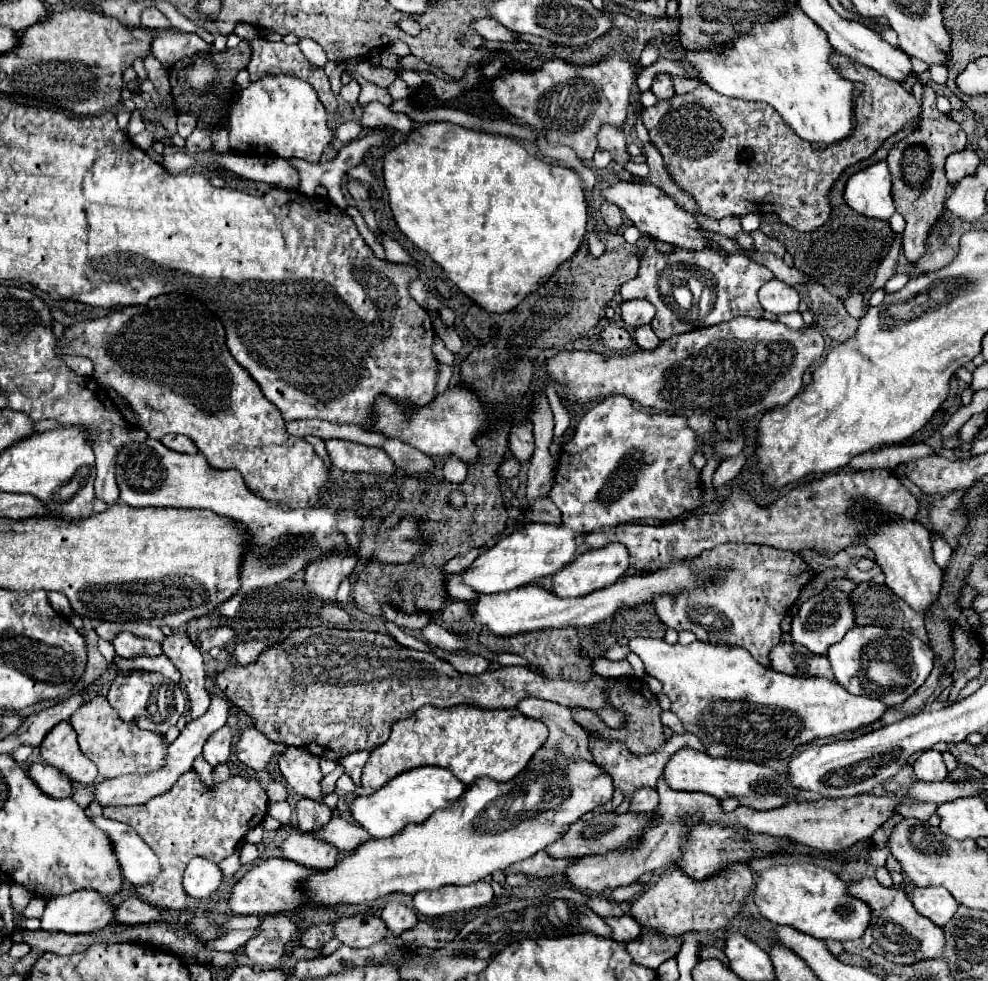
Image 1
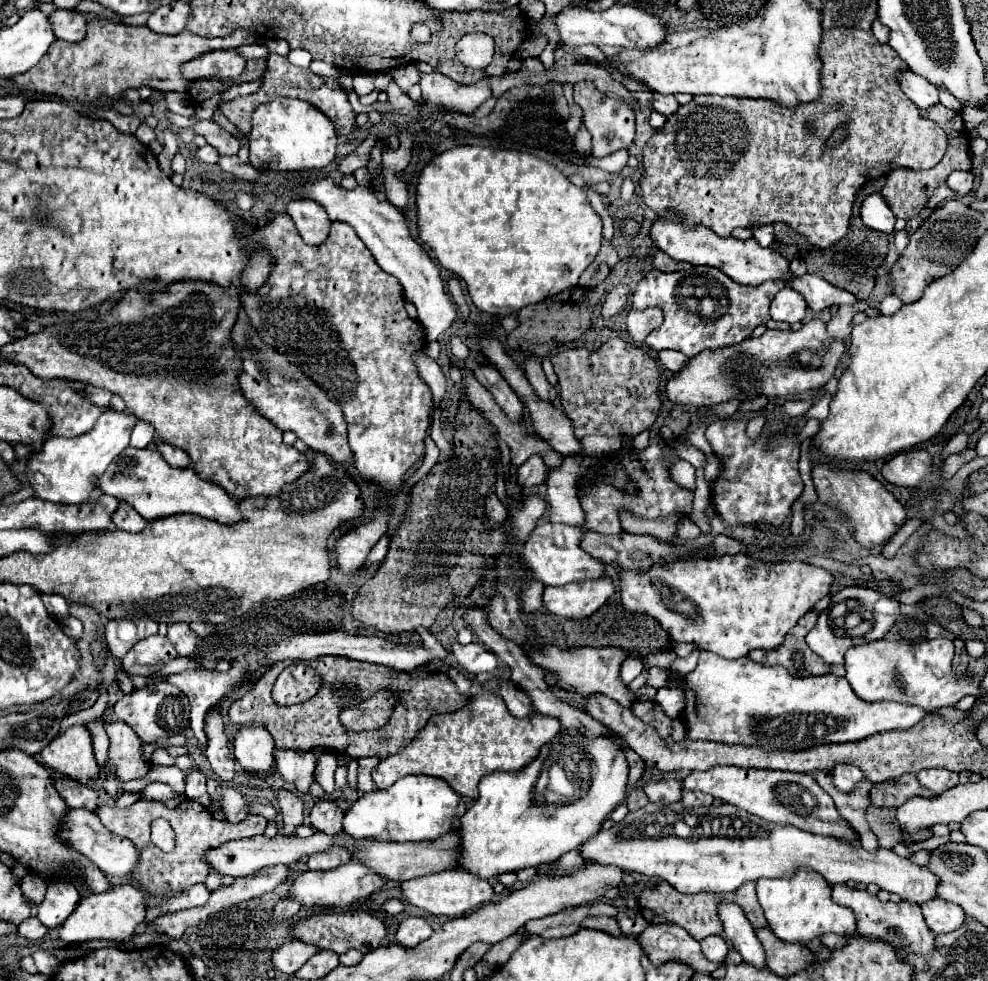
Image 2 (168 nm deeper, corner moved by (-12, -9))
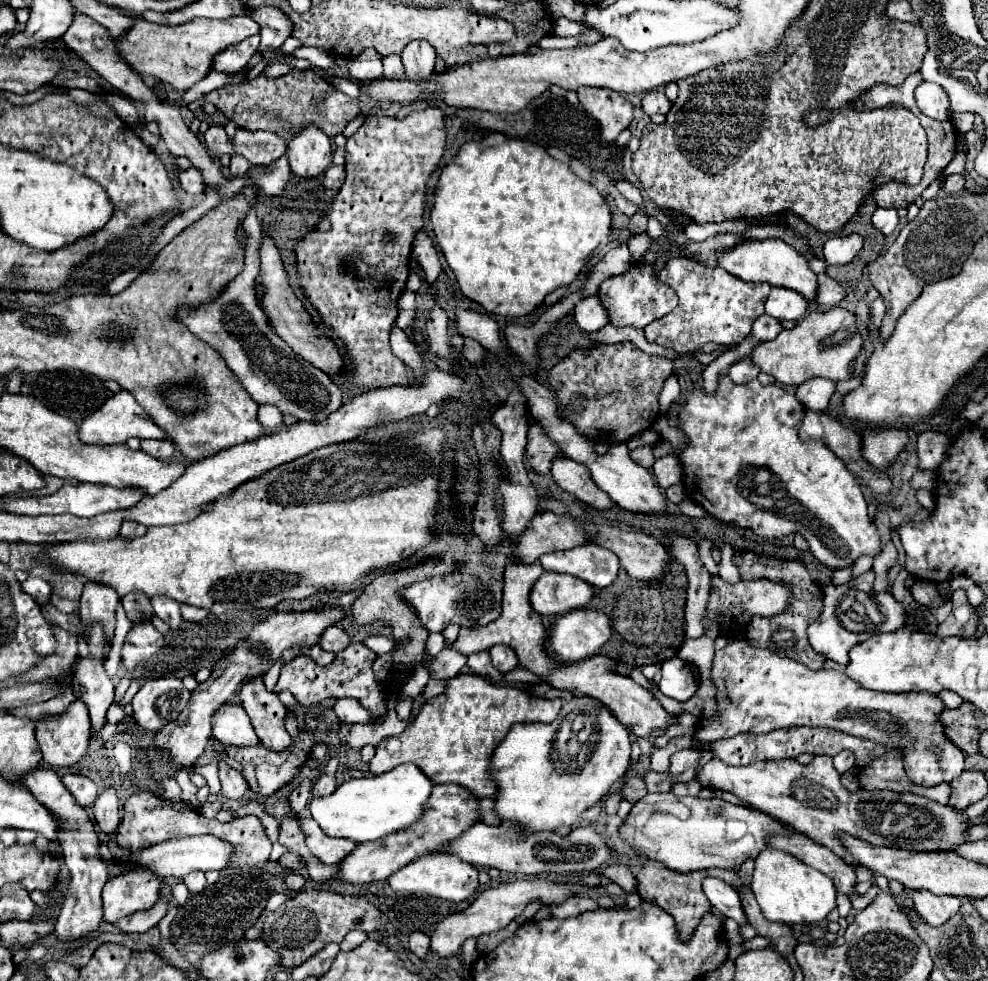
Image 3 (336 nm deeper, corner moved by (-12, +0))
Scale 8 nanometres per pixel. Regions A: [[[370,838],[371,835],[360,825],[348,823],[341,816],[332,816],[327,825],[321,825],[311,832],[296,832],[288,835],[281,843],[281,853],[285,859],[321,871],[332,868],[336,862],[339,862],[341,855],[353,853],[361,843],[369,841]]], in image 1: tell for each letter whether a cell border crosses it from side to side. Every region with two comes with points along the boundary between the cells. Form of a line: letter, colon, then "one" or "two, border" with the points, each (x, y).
A: two, border (311, 832), (312, 835), (320, 840), (331, 844), (340, 855)

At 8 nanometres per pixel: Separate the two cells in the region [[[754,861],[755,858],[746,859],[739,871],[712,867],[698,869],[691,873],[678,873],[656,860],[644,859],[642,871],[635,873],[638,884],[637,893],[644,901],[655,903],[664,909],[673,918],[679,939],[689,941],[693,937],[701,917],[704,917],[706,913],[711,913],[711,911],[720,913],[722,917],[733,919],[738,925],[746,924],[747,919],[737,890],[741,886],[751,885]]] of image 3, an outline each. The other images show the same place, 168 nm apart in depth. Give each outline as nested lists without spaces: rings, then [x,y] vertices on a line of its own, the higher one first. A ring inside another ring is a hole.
[[[755,858],[746,859],[746,861],[742,863],[739,871],[712,867],[708,869],[698,869],[691,873],[678,873],[668,869],[668,867],[665,867],[656,860],[644,859],[642,871],[640,871],[640,873],[636,871],[635,873],[638,884],[637,893],[644,901],[655,903],[655,905],[664,909],[664,911],[673,918],[679,939],[689,941],[691,937],[693,937],[694,930],[697,928],[698,923],[700,923],[701,917],[704,917],[704,914],[711,913],[712,911],[711,903],[709,903],[707,897],[704,896],[702,880],[704,880],[705,877],[717,877],[718,879],[726,881],[731,887],[739,890],[741,886],[751,885],[754,861]]]
[[[705,877],[702,880],[704,896],[711,903],[712,911],[722,917],[733,919],[738,925],[746,924],[747,919],[735,887],[717,877]]]

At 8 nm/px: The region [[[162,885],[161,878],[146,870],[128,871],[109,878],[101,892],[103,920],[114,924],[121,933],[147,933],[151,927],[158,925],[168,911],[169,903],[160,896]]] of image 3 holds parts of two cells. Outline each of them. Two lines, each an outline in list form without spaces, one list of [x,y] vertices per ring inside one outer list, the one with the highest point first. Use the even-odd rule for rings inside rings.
[[[146,870],[109,878],[101,892],[103,920],[113,924],[132,913],[152,908],[161,898],[162,885],[161,878]]]
[[[159,898],[159,901],[152,908],[120,918],[116,923],[113,923],[114,927],[119,929],[121,933],[147,933],[151,927],[157,926],[160,919],[167,914],[168,904],[164,898]]]

